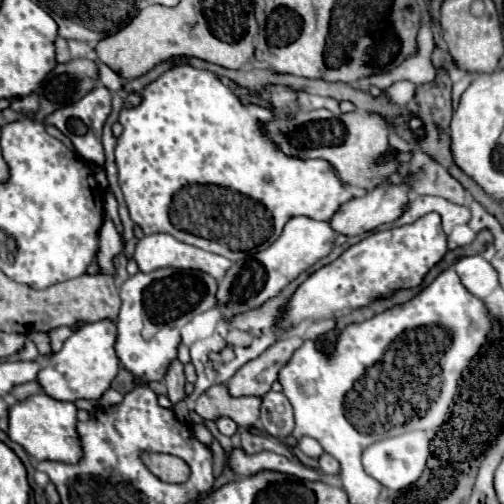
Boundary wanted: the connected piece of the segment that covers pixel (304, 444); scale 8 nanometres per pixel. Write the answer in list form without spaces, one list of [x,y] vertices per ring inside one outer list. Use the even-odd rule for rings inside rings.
[[[302,437],[302,439],[298,441],[298,447],[300,447],[308,457],[314,457],[314,459],[318,459],[318,457],[324,453],[324,449],[320,447],[320,443],[318,443],[316,439],[312,439],[312,437]]]

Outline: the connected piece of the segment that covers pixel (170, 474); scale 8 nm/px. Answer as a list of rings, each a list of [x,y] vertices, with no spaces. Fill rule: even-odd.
[[[142,451],[140,459],[158,479],[168,481],[168,483],[184,483],[190,475],[188,465],[180,461],[178,457],[162,457],[160,453]]]

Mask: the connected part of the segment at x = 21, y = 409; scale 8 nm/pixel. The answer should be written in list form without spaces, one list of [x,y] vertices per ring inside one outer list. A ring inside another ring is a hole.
[[[48,395],[30,397],[24,403],[16,403],[10,409],[8,435],[14,443],[22,445],[36,461],[62,461],[78,463],[82,459],[82,447],[76,433],[76,405],[62,403]]]

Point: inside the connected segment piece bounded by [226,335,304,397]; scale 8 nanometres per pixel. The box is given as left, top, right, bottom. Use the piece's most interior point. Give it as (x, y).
(255, 378)

